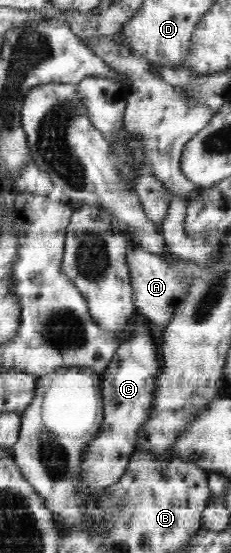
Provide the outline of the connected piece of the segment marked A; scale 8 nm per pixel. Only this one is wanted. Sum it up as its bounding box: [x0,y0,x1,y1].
[124,244,197,325]

